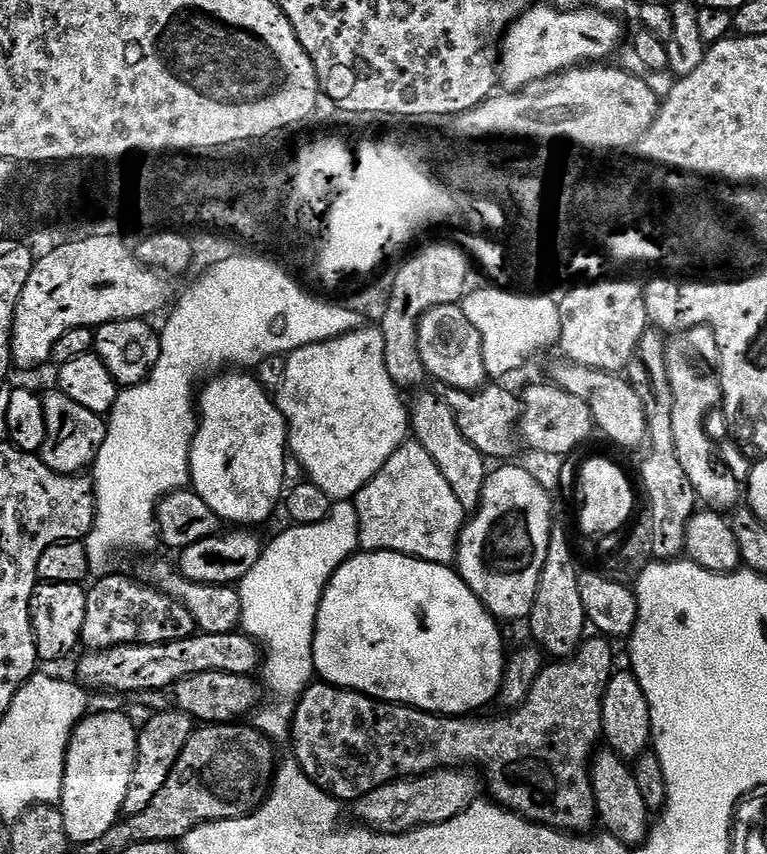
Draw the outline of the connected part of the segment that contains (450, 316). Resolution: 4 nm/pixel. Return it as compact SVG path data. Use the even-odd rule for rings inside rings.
M443 304L431 308L418 326L418 350L422 354L424 371L436 384L475 392L489 379L486 358L482 358L482 334L474 330L474 322L466 318L460 304Z

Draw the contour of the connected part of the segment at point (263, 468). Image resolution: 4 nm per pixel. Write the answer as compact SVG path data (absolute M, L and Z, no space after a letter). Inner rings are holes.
M228 370L203 385L198 396L198 427L192 438L188 463L190 488L198 493L206 506L210 506L210 510L214 510L214 514L220 516L221 521L228 523L229 520L232 526L256 526L252 524L260 524L271 518L286 488L284 452L286 456L288 451L288 423L280 413L280 405L273 397L272 400L268 397L267 390L252 374Z

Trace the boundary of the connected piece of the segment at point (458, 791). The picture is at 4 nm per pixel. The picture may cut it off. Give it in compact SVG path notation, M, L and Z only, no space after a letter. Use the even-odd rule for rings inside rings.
M436 768L425 776L409 776L398 780L391 780L389 784L378 786L370 790L365 796L355 801L356 816L361 825L381 832L410 832L414 828L422 828L425 824L441 824L450 822L450 818L458 818L458 814L465 812L471 804L477 803L482 784L472 770L458 768Z

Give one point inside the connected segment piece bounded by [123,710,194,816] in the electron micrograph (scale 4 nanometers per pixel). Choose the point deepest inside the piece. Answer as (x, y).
(160, 741)

